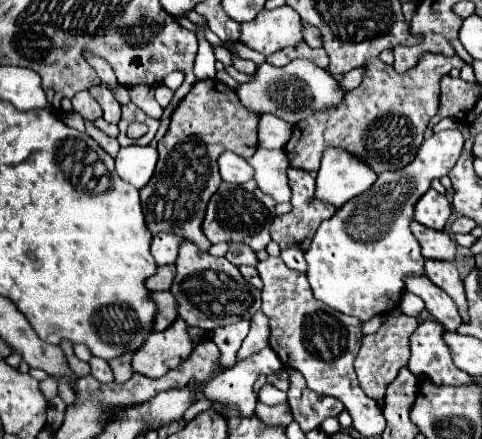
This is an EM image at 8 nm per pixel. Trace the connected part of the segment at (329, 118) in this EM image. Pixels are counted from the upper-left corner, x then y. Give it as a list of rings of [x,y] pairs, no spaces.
[[[427,53],[409,73],[395,73],[377,57],[365,61],[365,77],[361,85],[343,95],[343,101],[327,111],[317,111],[293,127],[293,135],[285,145],[291,165],[303,171],[317,171],[325,147],[343,147],[367,161],[373,171],[393,171],[405,167],[417,155],[423,143],[423,131],[439,105],[439,83],[453,67],[463,67],[461,57],[443,57]]]

